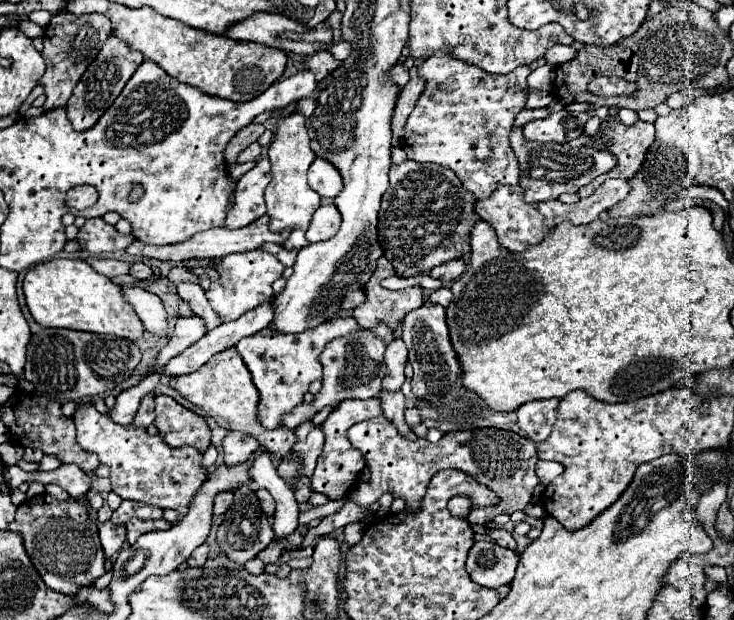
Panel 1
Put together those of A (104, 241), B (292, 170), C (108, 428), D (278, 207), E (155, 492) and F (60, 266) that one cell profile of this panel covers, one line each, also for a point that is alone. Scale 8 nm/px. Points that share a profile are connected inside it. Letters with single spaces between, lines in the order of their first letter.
A
B D
C E
F

